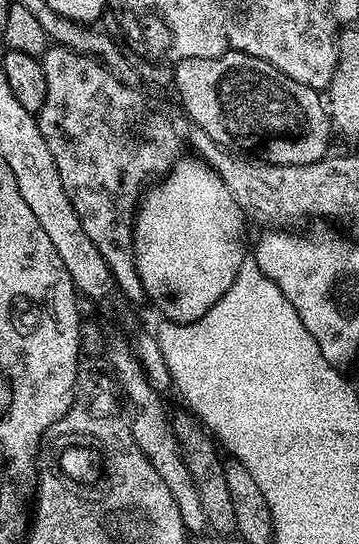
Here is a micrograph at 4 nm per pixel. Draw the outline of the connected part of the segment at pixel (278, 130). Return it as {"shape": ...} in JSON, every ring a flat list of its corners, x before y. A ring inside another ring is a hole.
{"shape":[[226,51,226,53,217,57,180,59,174,64,173,70,173,90,175,89,176,93,179,94,179,103,187,110,188,117,193,121,191,123,196,128,209,133,210,137,213,137,213,141,217,141,223,147,229,147,236,153,254,153,264,163,272,163,273,165,309,165,310,163,316,163,318,159,328,158,329,150,327,151,327,146,331,143,331,135,333,136,333,124,320,92,314,91,311,87,301,85,301,81,293,81,293,77,285,77,285,73,281,73,281,69,269,65,269,61,261,61,261,57,253,57,249,53]]}

